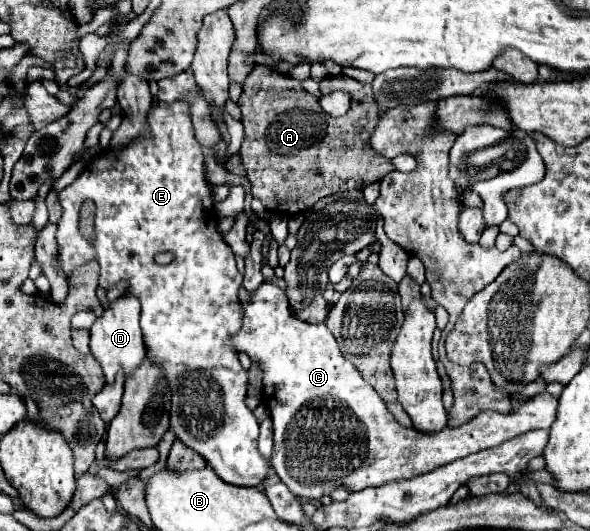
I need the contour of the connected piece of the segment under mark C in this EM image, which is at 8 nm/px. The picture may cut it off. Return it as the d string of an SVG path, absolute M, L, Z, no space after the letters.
M262 283L256 291L240 289L240 303L244 305L244 321L240 333L234 337L234 349L250 355L250 359L256 361L264 371L264 383L268 383L264 385L264 403L270 409L274 429L272 467L296 497L312 501L320 499L322 495L330 495L338 487L356 493L392 481L414 479L430 473L436 467L452 463L454 459L492 449L530 429L550 429L556 421L558 399L550 393L540 393L522 401L516 411L506 415L498 411L482 411L460 427L444 427L436 433L406 429L392 417L392 413L386 413L388 409L380 395L362 379L358 369L346 357L342 357L336 339L326 325L310 325L292 317L288 309L288 297L280 287Z

